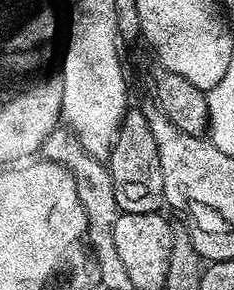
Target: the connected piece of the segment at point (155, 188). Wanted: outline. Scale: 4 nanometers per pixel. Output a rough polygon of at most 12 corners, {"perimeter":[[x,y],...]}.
{"perimeter":[[126,110],[107,166],[121,213],[165,203],[159,145]]}

